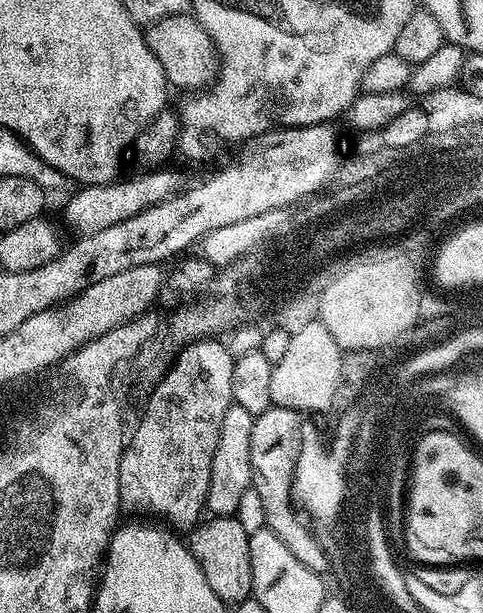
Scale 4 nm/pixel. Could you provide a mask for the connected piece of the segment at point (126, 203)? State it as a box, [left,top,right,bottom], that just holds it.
[64,168,178,236]

